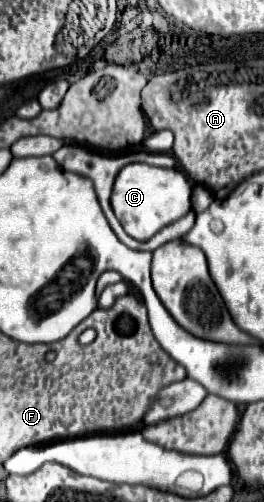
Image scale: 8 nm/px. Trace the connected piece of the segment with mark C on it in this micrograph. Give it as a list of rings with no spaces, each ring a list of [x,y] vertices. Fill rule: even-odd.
[[[130,164],[118,174],[112,190],[112,208],[128,236],[136,240],[150,240],[158,230],[180,220],[186,216],[186,212],[192,210],[190,190],[192,184],[182,170],[158,168],[150,164]]]

